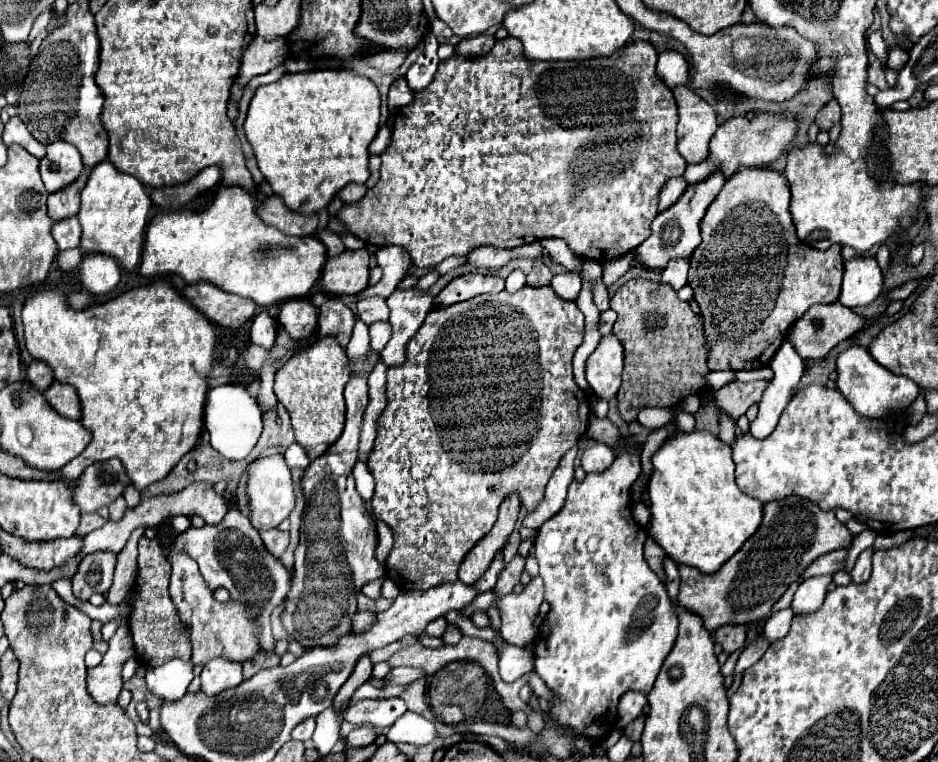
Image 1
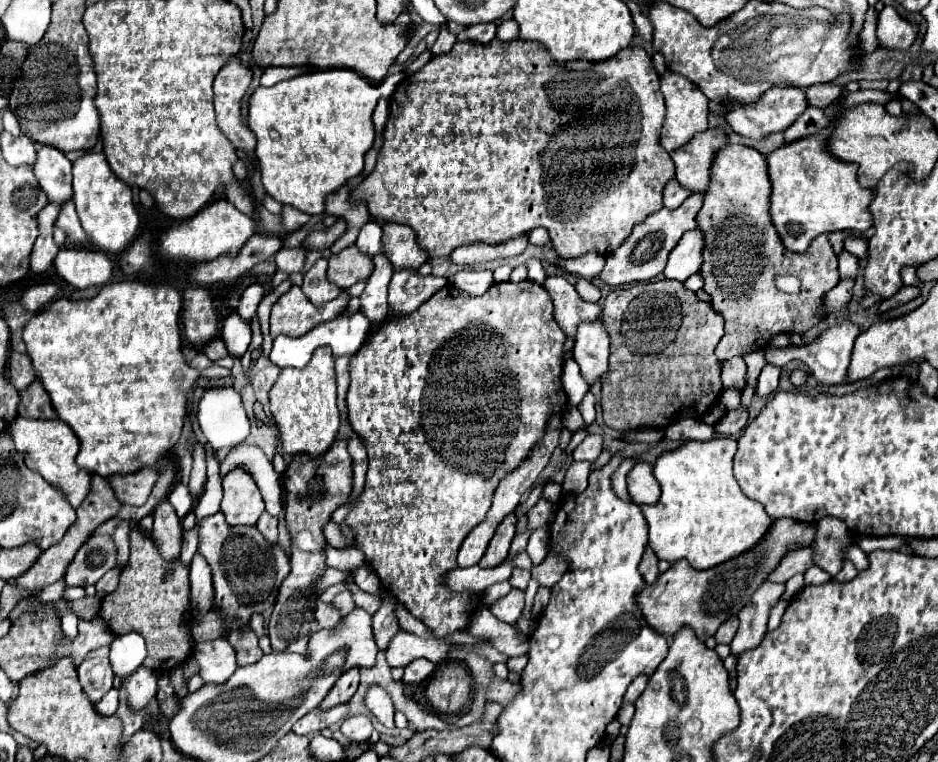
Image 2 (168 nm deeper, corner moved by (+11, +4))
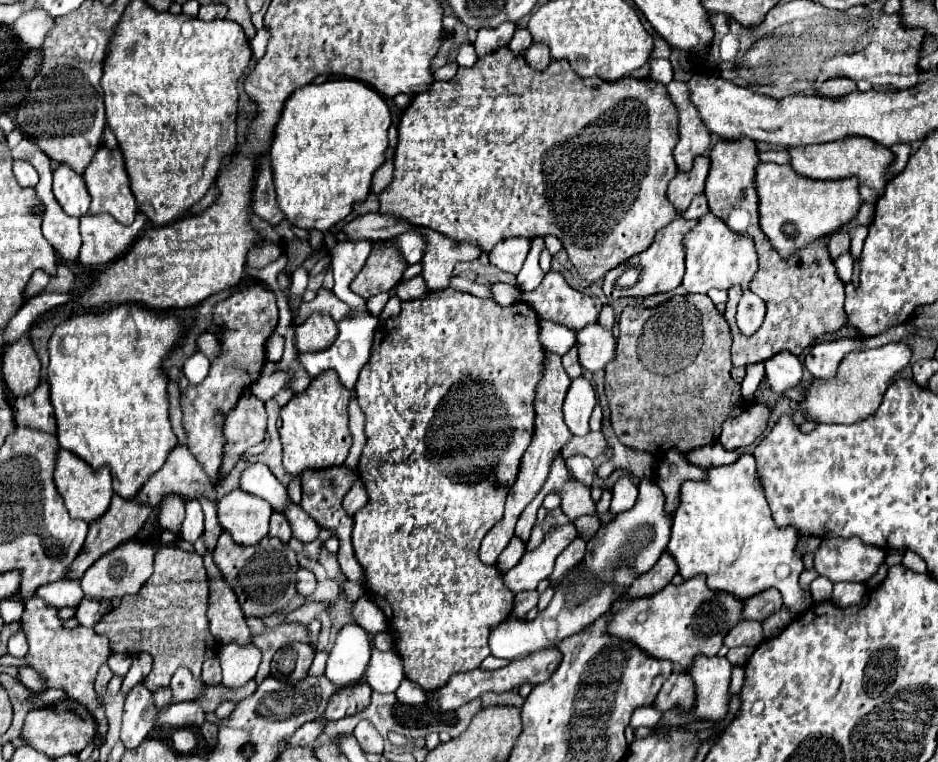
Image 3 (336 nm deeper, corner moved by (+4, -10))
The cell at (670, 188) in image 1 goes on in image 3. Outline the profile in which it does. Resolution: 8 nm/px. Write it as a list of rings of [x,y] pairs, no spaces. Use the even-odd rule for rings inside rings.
[[[698,196],[692,200],[692,204],[688,206],[686,212],[682,212],[680,216],[686,216],[688,220],[698,220],[708,212],[708,204],[706,204],[706,196]]]

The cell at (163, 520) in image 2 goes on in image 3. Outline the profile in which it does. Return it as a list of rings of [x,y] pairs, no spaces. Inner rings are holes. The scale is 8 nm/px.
[[[172,496],[172,498],[160,502],[158,522],[164,530],[178,534],[180,526],[182,526],[182,516],[184,516],[184,500],[182,498]]]

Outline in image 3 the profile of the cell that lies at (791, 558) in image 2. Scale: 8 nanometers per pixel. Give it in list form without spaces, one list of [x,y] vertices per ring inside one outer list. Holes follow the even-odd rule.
[[[768,588],[764,592],[758,592],[750,596],[744,602],[744,618],[748,620],[758,620],[762,622],[782,606],[782,594],[776,588]]]

